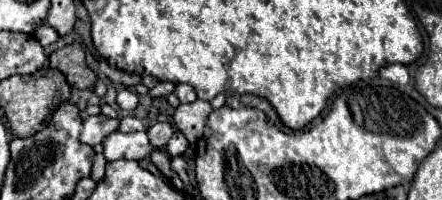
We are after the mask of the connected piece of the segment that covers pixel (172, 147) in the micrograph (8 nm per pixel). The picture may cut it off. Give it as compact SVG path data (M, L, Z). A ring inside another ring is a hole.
M176 131L176 133L172 135L172 139L168 141L168 145L166 145L168 155L170 155L170 157L176 157L176 155L182 155L186 149L188 149L186 137L184 137L180 131Z

